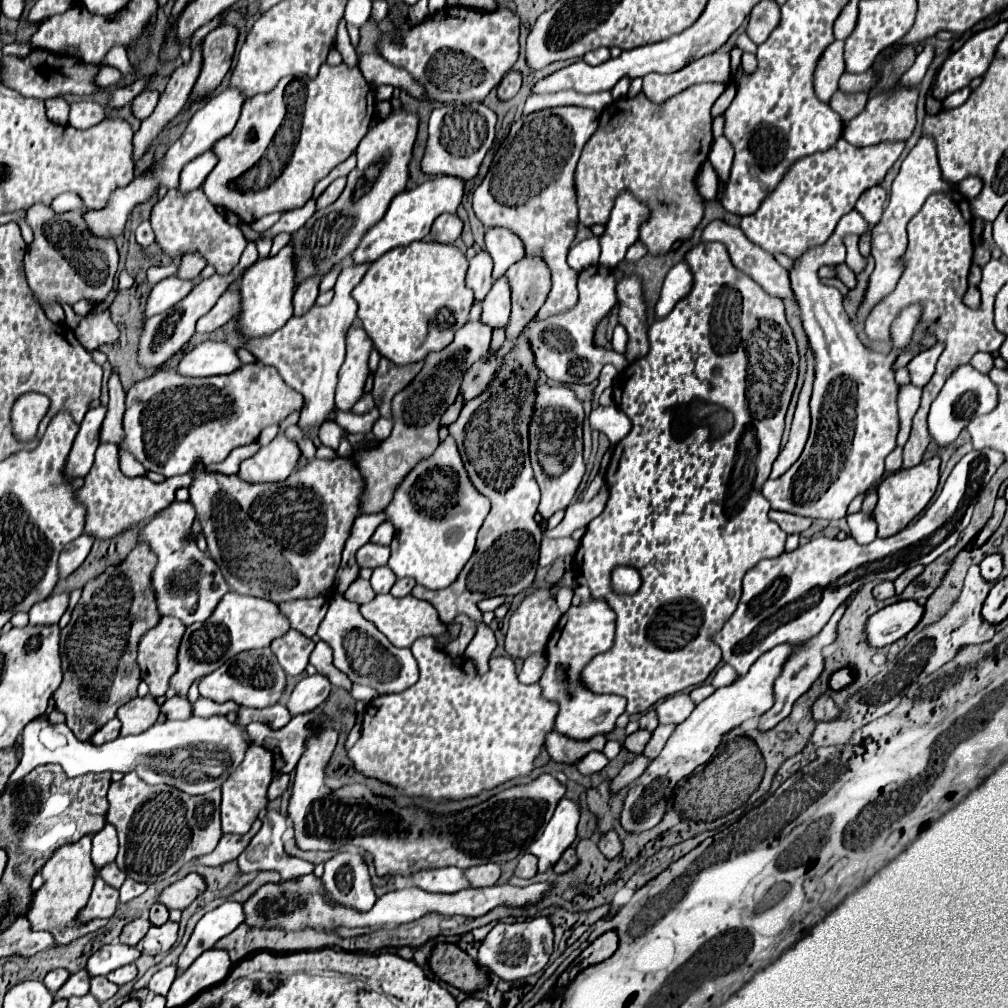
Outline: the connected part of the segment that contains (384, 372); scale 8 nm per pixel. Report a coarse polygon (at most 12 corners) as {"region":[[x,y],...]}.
{"region":[[381,357],[374,374],[374,400],[390,418],[390,400],[422,368],[398,366]]}

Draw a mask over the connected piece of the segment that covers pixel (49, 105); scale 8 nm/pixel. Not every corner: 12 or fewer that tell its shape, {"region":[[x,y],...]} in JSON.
{"region":[[62,96],[46,100],[46,114],[68,124],[70,104]]}

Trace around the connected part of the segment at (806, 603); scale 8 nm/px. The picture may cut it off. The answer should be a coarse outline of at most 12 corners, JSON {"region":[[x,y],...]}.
{"region":[[968,452],[918,522],[760,560],[716,634],[746,674],[816,636],[852,590],[934,562],[1004,456]]}

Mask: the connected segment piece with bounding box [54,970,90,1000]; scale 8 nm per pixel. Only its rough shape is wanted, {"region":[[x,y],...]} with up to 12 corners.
{"region":[[86,970],[70,976],[70,980],[54,994],[54,1000],[84,996],[90,990]]}

